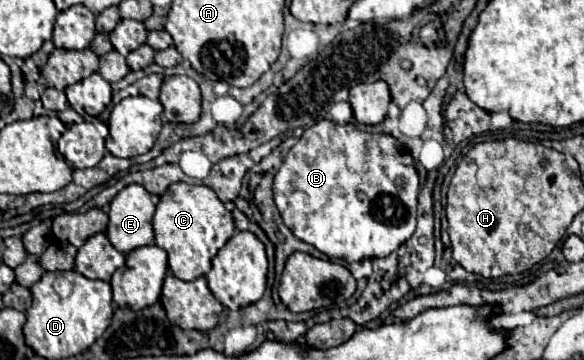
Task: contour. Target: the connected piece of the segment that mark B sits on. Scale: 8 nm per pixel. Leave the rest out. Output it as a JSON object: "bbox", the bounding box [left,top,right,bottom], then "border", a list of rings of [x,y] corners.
{"bbox":[274,121,418,263],"border":[[[320,121],[316,125],[312,125],[310,129],[304,131],[304,135],[298,139],[298,143],[288,151],[288,155],[284,157],[282,167],[278,169],[276,177],[274,177],[274,203],[284,219],[284,225],[304,243],[314,245],[320,253],[328,255],[328,257],[336,257],[336,259],[344,259],[346,263],[354,263],[354,261],[362,261],[362,259],[374,259],[374,257],[386,257],[392,251],[396,251],[406,239],[410,239],[410,235],[416,229],[416,205],[418,205],[418,173],[414,167],[414,159],[408,153],[408,149],[392,135],[386,133],[368,133],[368,131],[360,131],[356,125],[346,123],[334,123],[334,121]]]}

